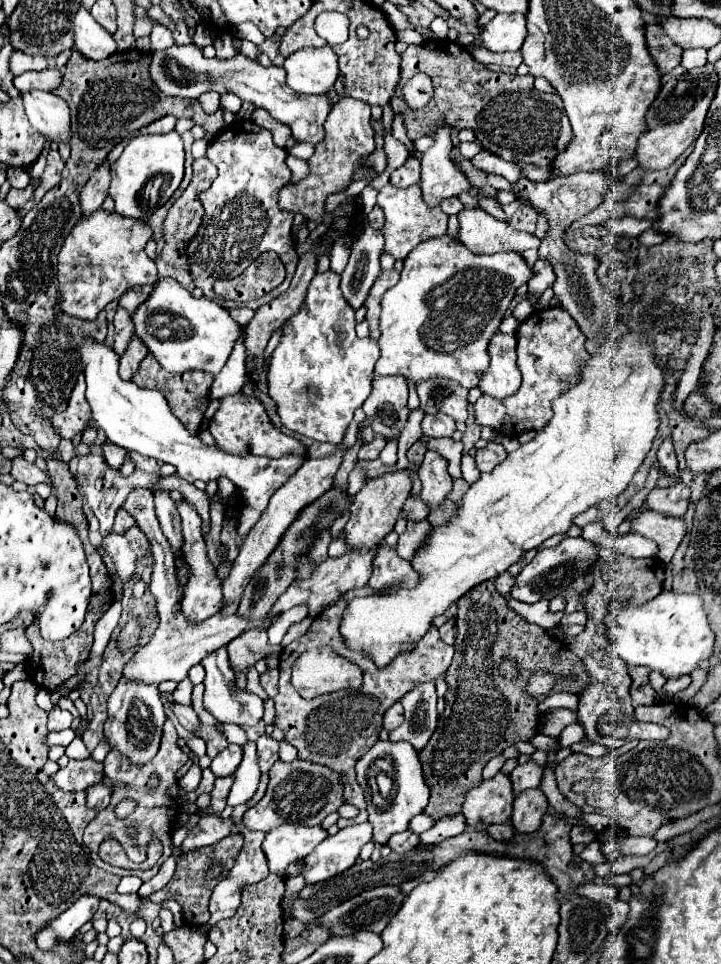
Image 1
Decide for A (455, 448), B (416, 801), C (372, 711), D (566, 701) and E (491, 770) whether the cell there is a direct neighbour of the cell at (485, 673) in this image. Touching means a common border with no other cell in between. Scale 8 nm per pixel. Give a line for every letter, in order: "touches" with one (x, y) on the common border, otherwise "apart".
A: apart
B: touches (424, 780)
C: touches (451, 660)
D: touches (560, 691)
E: touches (486, 764)

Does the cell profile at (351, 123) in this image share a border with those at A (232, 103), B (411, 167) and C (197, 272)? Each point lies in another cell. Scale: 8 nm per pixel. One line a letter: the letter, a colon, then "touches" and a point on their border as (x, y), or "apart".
A: apart
B: apart
C: touches (277, 201)

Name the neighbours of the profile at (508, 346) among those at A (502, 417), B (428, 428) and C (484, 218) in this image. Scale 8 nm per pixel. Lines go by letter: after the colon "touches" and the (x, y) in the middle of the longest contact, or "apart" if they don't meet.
A: touches (518, 370)
B: apart
C: apart

